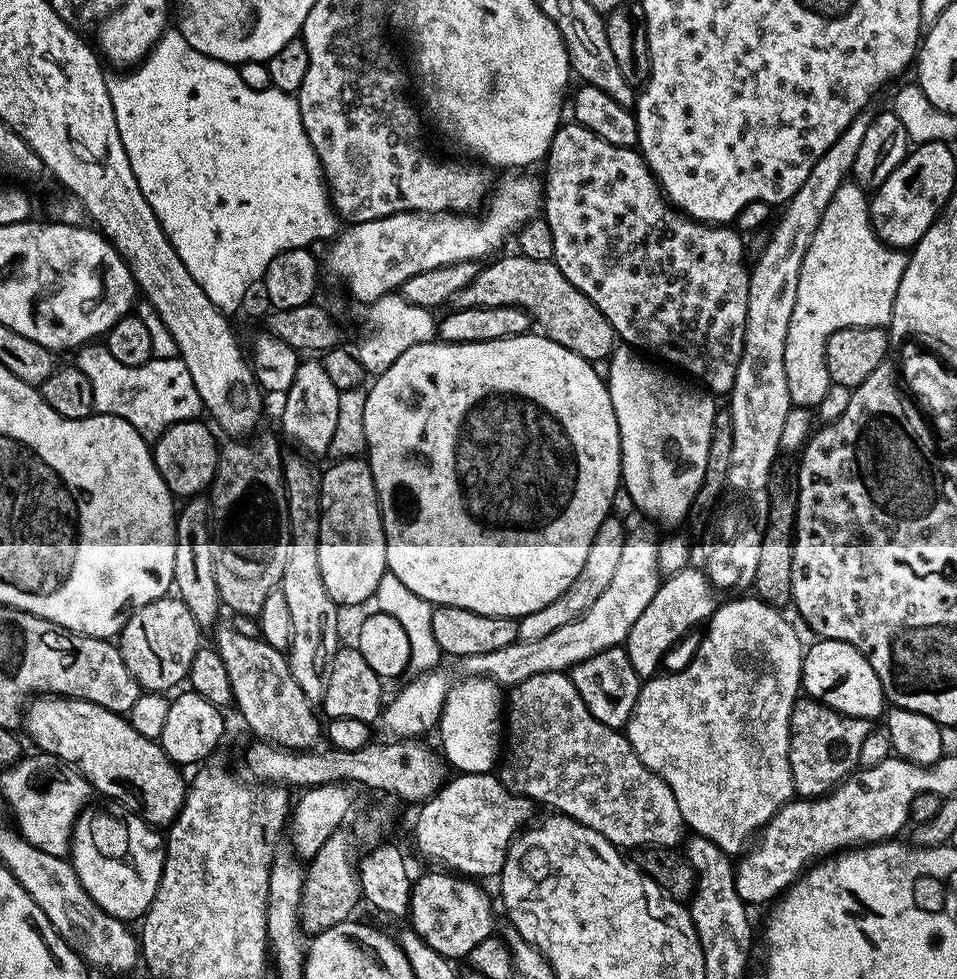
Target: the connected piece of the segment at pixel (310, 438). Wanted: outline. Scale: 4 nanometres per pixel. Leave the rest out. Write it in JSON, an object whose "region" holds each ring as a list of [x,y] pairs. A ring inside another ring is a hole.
{"region":[[[316,358],[301,359],[298,374],[294,374],[294,386],[283,393],[282,400],[284,409],[280,412],[280,424],[285,434],[300,447],[297,449],[313,457],[322,455],[324,451],[327,453],[332,446],[334,429],[338,426],[340,391],[334,382],[330,382],[323,363]]]}

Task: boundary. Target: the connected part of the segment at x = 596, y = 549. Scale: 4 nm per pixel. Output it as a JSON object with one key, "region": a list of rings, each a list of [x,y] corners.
{"region":[[[610,514],[598,526],[594,534],[594,542],[590,546],[590,554],[586,554],[586,563],[582,565],[582,570],[578,573],[578,578],[570,582],[570,586],[550,606],[542,606],[542,610],[534,610],[534,614],[526,614],[519,617],[520,639],[533,640],[534,638],[546,638],[546,634],[551,634],[553,630],[558,630],[570,622],[574,622],[579,616],[583,616],[594,602],[598,602],[598,597],[610,586],[611,580],[618,567],[618,562],[622,559],[622,548],[626,539],[624,532],[625,521],[616,515]]]}

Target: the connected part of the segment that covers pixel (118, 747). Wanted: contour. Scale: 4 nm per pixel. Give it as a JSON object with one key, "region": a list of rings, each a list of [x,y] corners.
{"region":[[[40,694],[27,705],[22,717],[28,736],[41,748],[41,753],[56,756],[70,768],[76,769],[93,789],[117,800],[121,809],[140,816],[150,826],[171,826],[184,805],[186,780],[180,777],[181,769],[172,763],[157,741],[146,738],[134,730],[131,719],[119,712],[111,712],[94,702],[72,700],[68,696]]]}

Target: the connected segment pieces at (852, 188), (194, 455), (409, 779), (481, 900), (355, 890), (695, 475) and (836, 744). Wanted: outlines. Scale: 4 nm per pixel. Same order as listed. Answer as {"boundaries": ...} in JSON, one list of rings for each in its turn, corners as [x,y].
{"boundaries":[[[[845,182],[838,186],[834,198],[830,198],[830,206],[826,206],[826,214],[822,214],[822,222],[818,222],[818,230],[810,242],[810,250],[806,250],[806,258],[802,258],[802,274],[798,274],[798,298],[794,301],[794,314],[790,314],[790,330],[786,330],[786,387],[790,389],[790,398],[793,405],[809,410],[819,409],[822,398],[826,398],[830,387],[828,371],[826,370],[826,342],[830,342],[830,334],[847,328],[884,328],[891,325],[892,311],[894,310],[894,298],[898,294],[898,282],[902,282],[902,274],[908,265],[909,253],[907,251],[892,248],[884,244],[872,228],[872,222],[868,214],[869,197],[863,188],[855,182]]],[[[200,418],[180,421],[166,429],[154,441],[152,457],[158,466],[158,474],[162,474],[162,482],[166,482],[173,497],[191,498],[211,489],[220,453],[218,443],[216,444],[217,433],[211,427],[208,429],[202,421]]],[[[414,738],[393,740],[380,745],[364,745],[358,751],[346,751],[331,746],[326,750],[279,748],[268,741],[254,740],[244,754],[244,764],[253,781],[294,788],[316,787],[322,784],[358,782],[372,790],[384,790],[416,804],[436,795],[448,778],[444,758]]],[[[448,870],[440,871],[417,875],[413,879],[408,916],[410,927],[422,942],[426,942],[426,946],[430,946],[430,950],[438,950],[438,954],[456,962],[459,956],[460,959],[467,958],[478,942],[493,935],[492,900],[476,885],[479,883],[475,879]]],[[[376,804],[369,810],[368,817],[358,821],[353,828],[342,826],[334,830],[334,834],[330,834],[330,838],[322,842],[322,850],[310,857],[306,864],[300,903],[300,924],[305,933],[330,930],[330,926],[338,926],[355,913],[352,911],[355,910],[356,903],[361,903],[362,900],[358,853],[379,845],[385,839],[384,831],[391,820],[391,810],[384,804]]],[[[618,346],[610,357],[610,374],[606,383],[620,431],[620,478],[623,488],[630,492],[637,513],[645,512],[654,523],[668,528],[664,530],[676,530],[679,524],[687,521],[691,503],[703,484],[718,405],[703,387],[693,386],[667,367],[651,362],[656,363],[631,346]]],[[[797,699],[792,708],[788,737],[788,757],[795,795],[800,798],[824,796],[851,776],[858,767],[862,741],[873,730],[874,724],[871,720],[835,712],[833,708],[819,704],[816,700]]]]}

